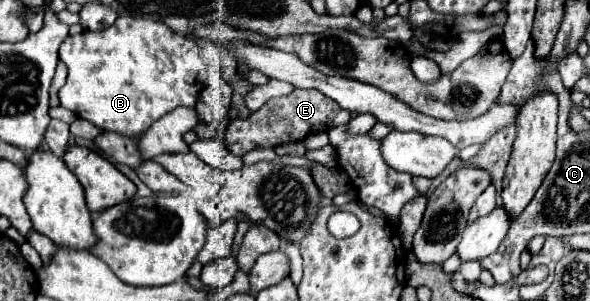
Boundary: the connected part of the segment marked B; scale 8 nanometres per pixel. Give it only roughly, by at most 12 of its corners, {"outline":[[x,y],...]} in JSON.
{"outline":[[119,16],[67,36],[61,106],[123,136],[195,106],[201,48]]}

